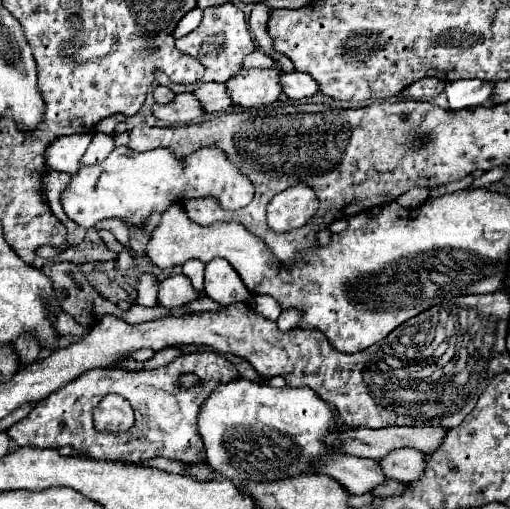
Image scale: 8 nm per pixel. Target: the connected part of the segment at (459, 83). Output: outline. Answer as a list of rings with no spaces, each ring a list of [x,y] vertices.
[[[456,80],[446,84],[446,94],[450,102],[450,110],[458,112],[464,108],[482,106],[482,102],[490,100],[494,82],[484,80]]]

